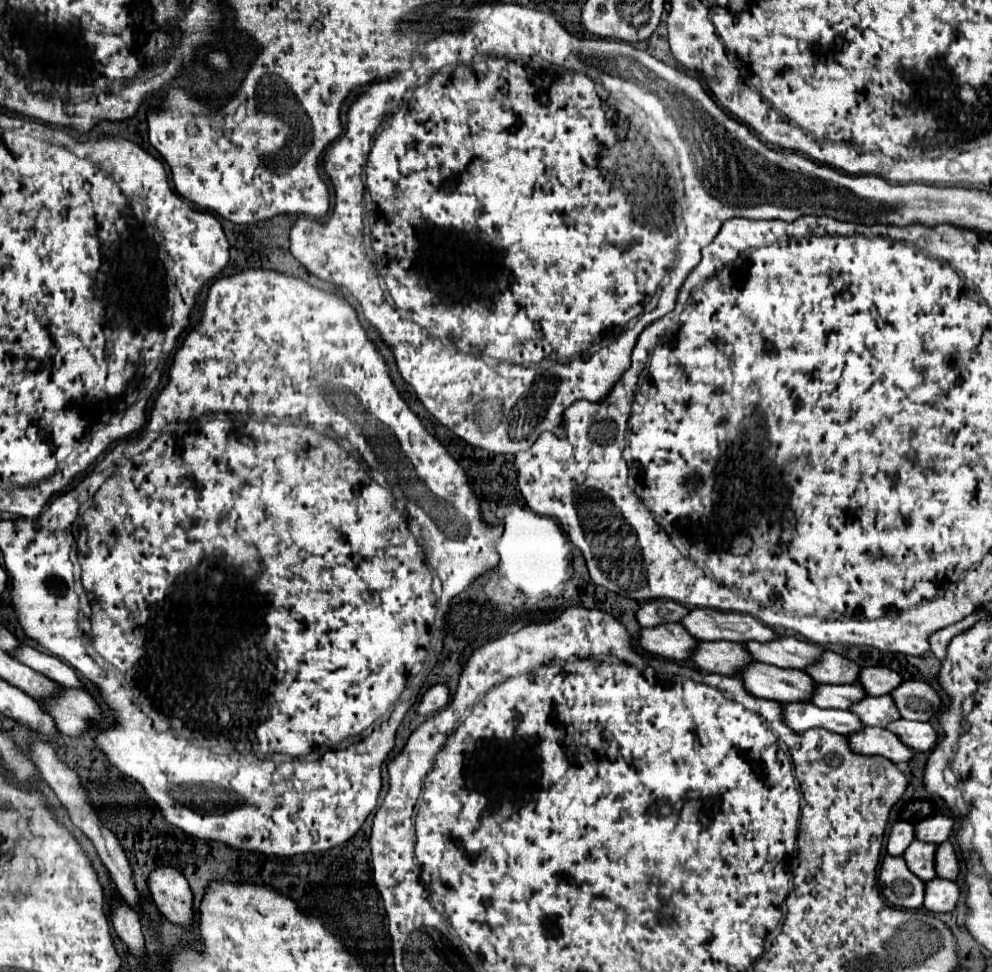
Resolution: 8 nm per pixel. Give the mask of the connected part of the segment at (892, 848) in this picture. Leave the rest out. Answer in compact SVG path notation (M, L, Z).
M898 822L890 830L890 838L886 844L886 850L890 856L902 856L904 850L916 840L914 836L914 826L908 822Z

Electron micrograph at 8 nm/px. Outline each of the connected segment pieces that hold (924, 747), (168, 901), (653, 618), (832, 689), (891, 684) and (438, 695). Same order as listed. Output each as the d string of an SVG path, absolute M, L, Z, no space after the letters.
M896 720L888 726L906 746L910 746L916 752L928 752L938 742L938 732L928 722L910 722L910 720Z
M158 866L150 872L148 890L158 910L176 924L188 926L192 920L192 892L188 880L174 866Z
M646 602L636 612L636 618L642 628L656 628L668 622L682 622L686 614L690 614L690 610L678 602Z
M818 684L816 694L812 696L812 702L820 708L838 708L838 710L848 710L850 706L858 704L860 700L866 698L866 690L860 684L850 684L850 686L828 686L828 684Z
M870 666L860 670L860 684L868 690L868 696L890 694L902 682L902 676L886 666Z
M434 684L434 686L430 686L430 688L424 692L424 696L420 698L420 702L418 702L418 706L416 706L416 712L422 714L422 716L428 716L428 714L444 708L444 706L448 704L448 698L450 698L448 686L444 686L444 684Z

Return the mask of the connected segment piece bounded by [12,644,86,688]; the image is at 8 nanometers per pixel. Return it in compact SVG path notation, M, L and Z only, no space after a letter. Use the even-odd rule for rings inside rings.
M22 644L20 650L16 650L16 654L12 654L14 658L18 658L22 664L30 666L32 670L48 676L50 680L58 682L60 686L66 686L66 688L86 688L84 682L74 674L74 670L60 662L56 656L50 656L50 654L42 654L26 644Z

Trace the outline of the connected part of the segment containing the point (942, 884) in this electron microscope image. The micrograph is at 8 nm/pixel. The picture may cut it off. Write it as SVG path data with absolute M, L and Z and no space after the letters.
M934 878L932 882L926 884L926 898L924 898L924 908L930 912L950 912L956 908L960 900L960 888L952 880L944 878Z

